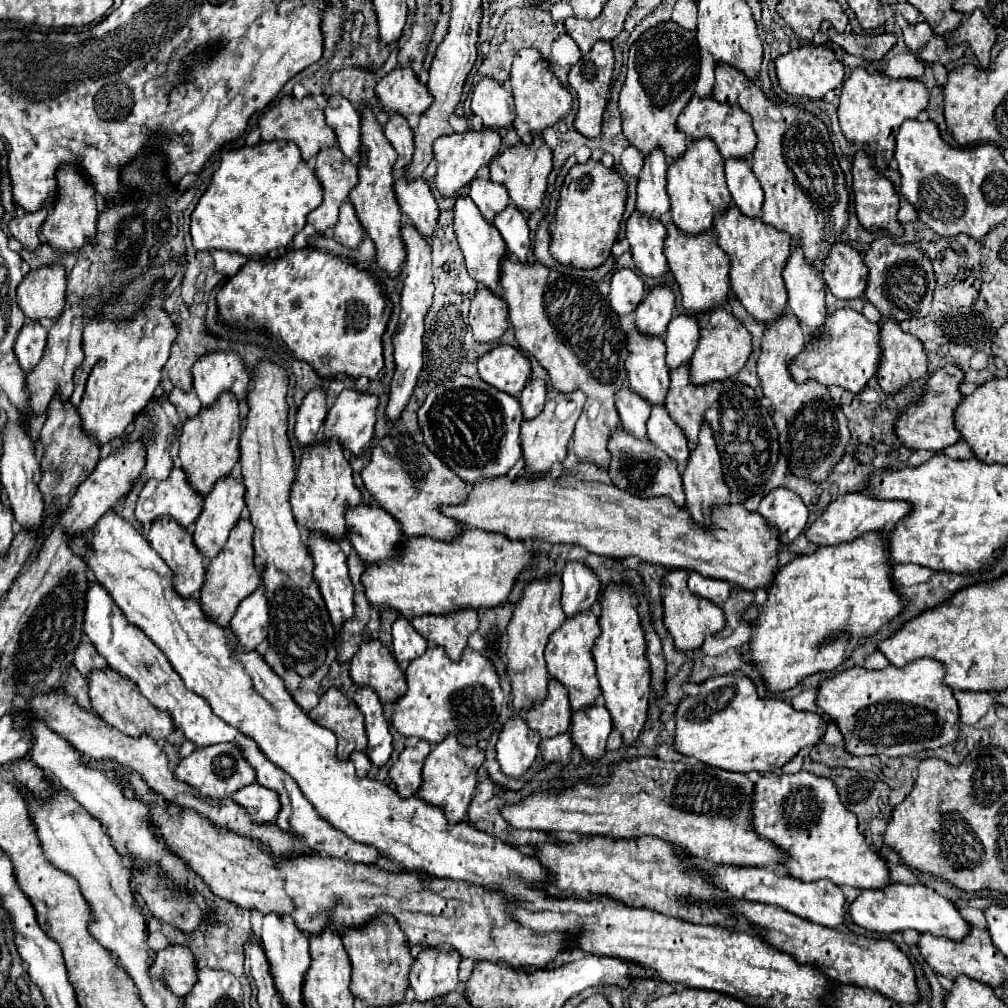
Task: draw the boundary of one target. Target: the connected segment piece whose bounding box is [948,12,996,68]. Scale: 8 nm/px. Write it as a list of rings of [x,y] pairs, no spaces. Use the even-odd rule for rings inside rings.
[[[972,12],[958,30],[954,30],[948,36],[948,44],[960,44],[968,42],[970,48],[974,50],[978,62],[982,68],[988,68],[990,64],[990,50],[996,42],[996,28],[984,18],[982,12]]]

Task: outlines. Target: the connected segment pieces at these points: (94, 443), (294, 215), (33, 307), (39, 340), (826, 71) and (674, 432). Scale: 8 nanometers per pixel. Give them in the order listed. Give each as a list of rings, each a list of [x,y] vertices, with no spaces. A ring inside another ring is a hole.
[[[56,394],[52,402],[48,404],[46,412],[46,422],[40,432],[40,444],[44,446],[42,454],[42,480],[40,488],[42,494],[46,496],[46,504],[62,504],[66,508],[70,504],[70,498],[74,496],[76,488],[92,474],[100,460],[100,444],[94,434],[86,432],[82,428],[82,420],[78,416],[76,406],[70,400],[60,400]],[[50,466],[58,468],[58,472],[50,472]]]
[[[260,142],[256,146],[242,146],[236,150],[222,152],[220,168],[214,172],[208,190],[198,200],[190,234],[196,250],[226,250],[242,256],[264,256],[270,250],[284,248],[290,244],[296,232],[306,224],[306,216],[322,202],[322,188],[314,172],[302,160],[300,150],[294,142]]]
[[[46,266],[40,270],[30,272],[22,284],[18,286],[18,306],[30,320],[42,320],[42,318],[58,318],[64,312],[66,306],[66,272],[62,266]]]
[[[28,322],[24,324],[22,332],[16,338],[14,344],[14,352],[20,360],[20,366],[24,372],[32,372],[36,368],[36,364],[42,360],[44,348],[46,348],[46,328],[38,322]]]
[[[800,46],[776,58],[776,74],[784,92],[792,96],[808,96],[808,98],[824,98],[826,92],[834,90],[844,80],[844,66],[836,60],[836,54],[830,46]]]
[[[652,408],[648,420],[648,440],[656,448],[666,452],[668,458],[672,458],[678,466],[686,464],[690,456],[686,436],[682,434],[682,430],[676,426],[676,422],[668,416],[664,408]]]

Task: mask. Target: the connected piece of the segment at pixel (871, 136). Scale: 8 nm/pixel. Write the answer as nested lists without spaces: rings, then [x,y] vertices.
[[[856,68],[842,86],[838,122],[850,142],[876,144],[874,162],[878,170],[884,170],[894,156],[894,144],[900,124],[906,118],[916,118],[928,106],[928,96],[930,92],[920,80],[890,80],[886,74],[868,74],[864,68]]]

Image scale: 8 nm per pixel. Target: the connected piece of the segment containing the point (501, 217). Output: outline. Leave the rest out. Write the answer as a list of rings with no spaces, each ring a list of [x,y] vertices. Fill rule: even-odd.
[[[508,206],[494,218],[494,226],[502,234],[508,252],[522,264],[526,264],[526,256],[530,250],[530,230],[526,224],[526,216],[518,212],[518,208]]]

